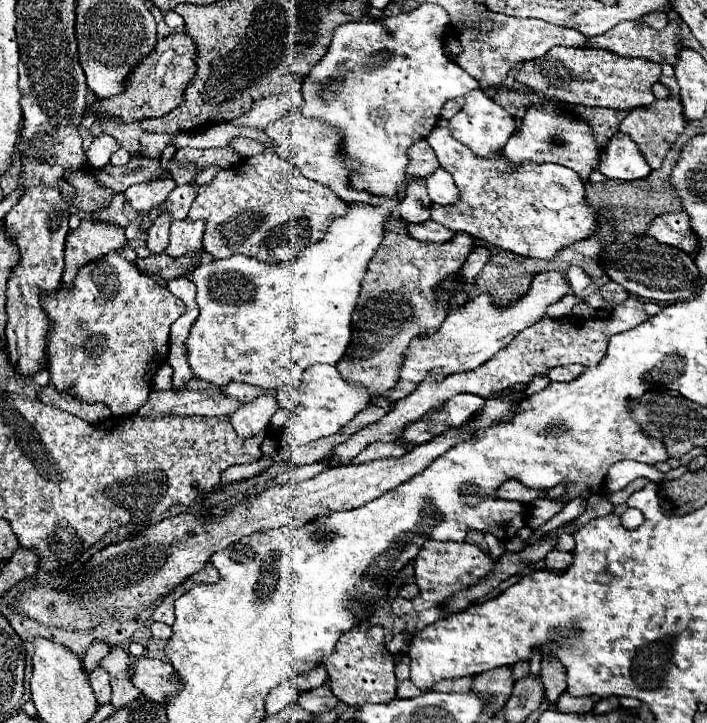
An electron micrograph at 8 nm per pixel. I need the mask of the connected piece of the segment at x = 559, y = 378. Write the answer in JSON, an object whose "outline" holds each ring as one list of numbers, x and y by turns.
{"outline":[[573,364,573,366,555,366,553,370,547,372,547,378,551,382,569,382,573,378,577,378,585,368,579,366,579,364]]}

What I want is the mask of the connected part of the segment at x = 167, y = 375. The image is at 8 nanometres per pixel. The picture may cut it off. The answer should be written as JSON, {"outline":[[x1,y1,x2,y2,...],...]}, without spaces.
{"outline":[[163,364,155,376,153,376,153,388,157,392,165,392,165,390,171,390,171,378,173,378,173,368,169,364]]}

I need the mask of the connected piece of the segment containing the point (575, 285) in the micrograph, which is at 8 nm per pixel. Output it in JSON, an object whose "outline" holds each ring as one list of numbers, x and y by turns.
{"outline":[[570,266,567,269,567,276,569,278,572,292,576,295,580,295,591,281,589,276,576,266]]}

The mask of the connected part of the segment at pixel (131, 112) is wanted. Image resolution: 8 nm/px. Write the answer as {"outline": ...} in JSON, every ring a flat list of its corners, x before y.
{"outline":[[173,32,167,38,159,40,155,50,139,62,139,66,127,78,127,92,117,94,115,98,95,98,93,104,87,106,87,112,93,116,105,116,115,122,135,122,149,116,163,116,177,108,183,102,183,92,189,80,195,74,195,44,183,32]]}

